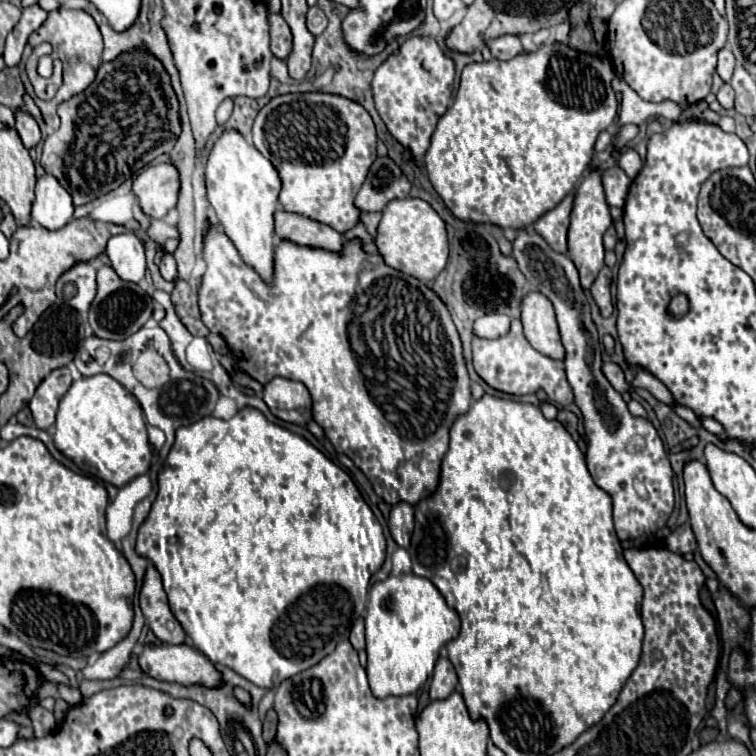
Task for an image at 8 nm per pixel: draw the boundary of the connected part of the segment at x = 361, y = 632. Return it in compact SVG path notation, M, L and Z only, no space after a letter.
M357 619L357 623L351 629L351 643L355 649L365 649L365 623L363 619Z

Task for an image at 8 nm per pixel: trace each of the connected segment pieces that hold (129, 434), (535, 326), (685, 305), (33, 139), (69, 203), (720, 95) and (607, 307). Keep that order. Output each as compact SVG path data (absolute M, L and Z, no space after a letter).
M99 373L91 377L81 377L75 381L69 391L61 397L59 409L57 409L57 421L55 421L55 433L53 433L57 449L73 459L77 467L83 471L103 479L105 483L111 483L115 487L127 485L137 475L143 475L149 471L151 465L151 445L147 439L147 423L143 417L141 405L135 401L135 397L113 377Z
M539 291L529 293L521 305L521 323L527 341L543 355L551 359L565 359L565 349L559 337L555 311L551 301Z
M684 294L673 297L669 303L668 311L675 318L684 316L689 311L689 302Z
M17 107L13 113L15 113L15 129L17 129L19 135L21 135L23 145L25 145L27 149L35 147L35 145L41 141L41 131L39 131L37 121L25 111L25 107Z
M53 175L37 179L31 219L51 231L65 227L73 219L73 199Z
M723 83L723 87L717 91L717 101L719 101L725 109L731 109L731 107L733 107L733 99L735 99L733 87L731 87L729 83Z
M603 267L601 273L599 273L599 277L595 279L595 283L591 287L591 295L593 295L595 303L599 305L599 311L601 311L603 317L609 317L613 313L609 285L611 285L611 269L609 267Z

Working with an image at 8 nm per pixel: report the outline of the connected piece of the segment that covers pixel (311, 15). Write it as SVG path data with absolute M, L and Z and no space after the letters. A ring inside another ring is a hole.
M309 7L307 11L307 29L311 31L311 35L321 35L327 27L327 17L323 13L321 7Z

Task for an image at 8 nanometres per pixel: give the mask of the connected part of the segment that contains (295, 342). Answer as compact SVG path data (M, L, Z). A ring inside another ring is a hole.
M211 223L207 233L203 235L203 259L207 263L207 271L205 271L201 287L199 287L201 319L211 333L219 333L227 341L231 357L235 361L235 369L247 373L261 385L267 385L273 377L287 377L293 381L301 381L307 387L307 391L311 393L311 401L313 401L311 415L321 425L327 439L333 443L333 447L337 451L345 453L355 463L357 469L361 469L361 473L369 479L369 483L377 491L377 495L381 493L381 497L389 505L395 505L399 501L417 503L419 499L433 493L439 483L441 459L449 445L449 429L453 425L453 421L459 415L463 415L471 405L471 391L469 391L471 381L469 381L465 359L463 359L461 339L459 339L459 333L451 321L451 315L449 315L445 303L439 299L439 295L433 293L423 281L385 265L385 261L381 259L379 253L365 253L361 239L345 239L341 251L327 251L321 247L297 245L293 241L279 241L275 245L273 281L265 283L255 273L253 267L245 265L245 261L241 259L239 251L235 249L233 241L225 235L225 231L217 223Z

